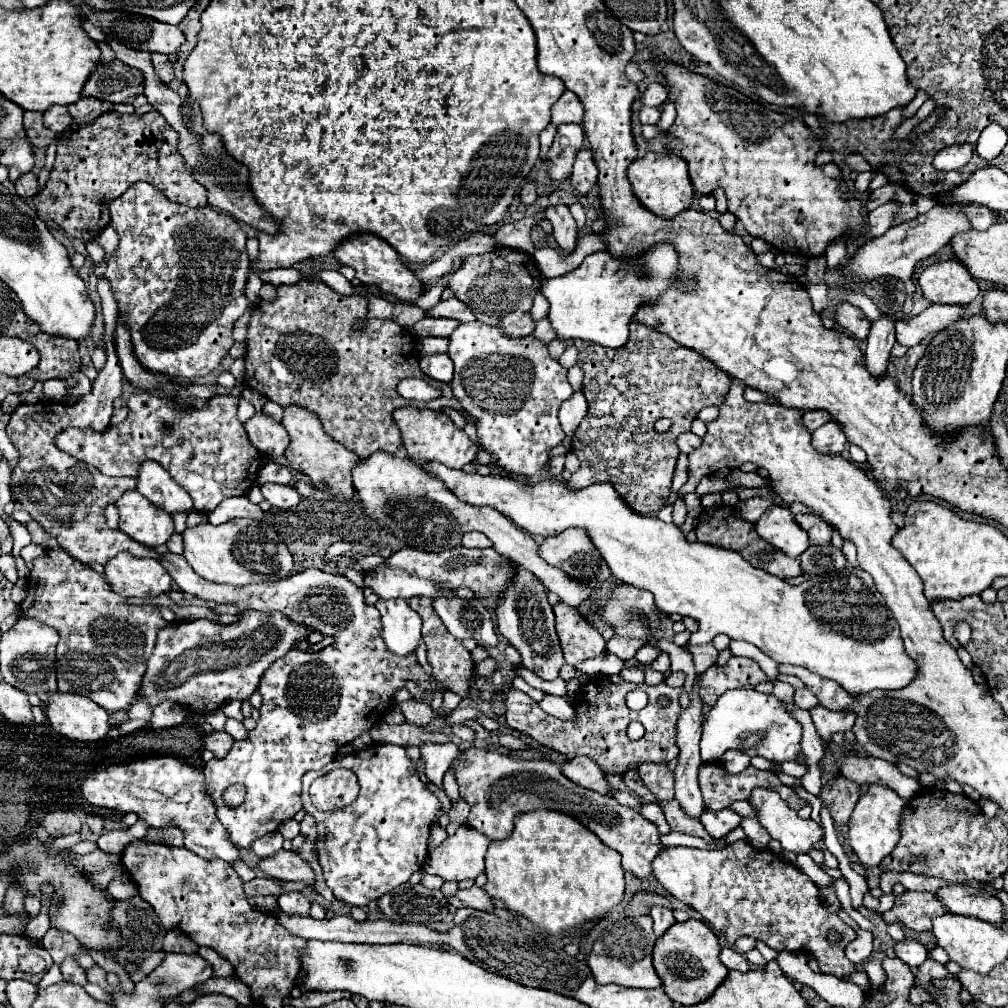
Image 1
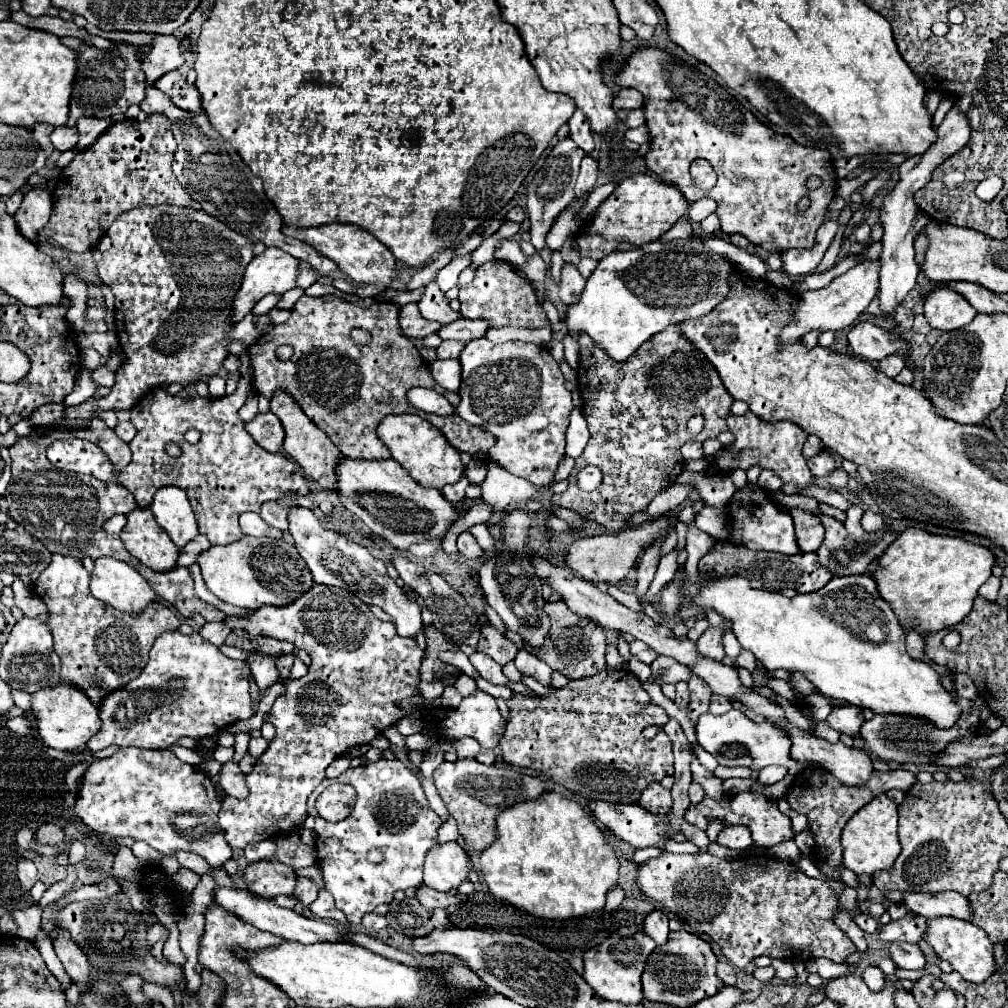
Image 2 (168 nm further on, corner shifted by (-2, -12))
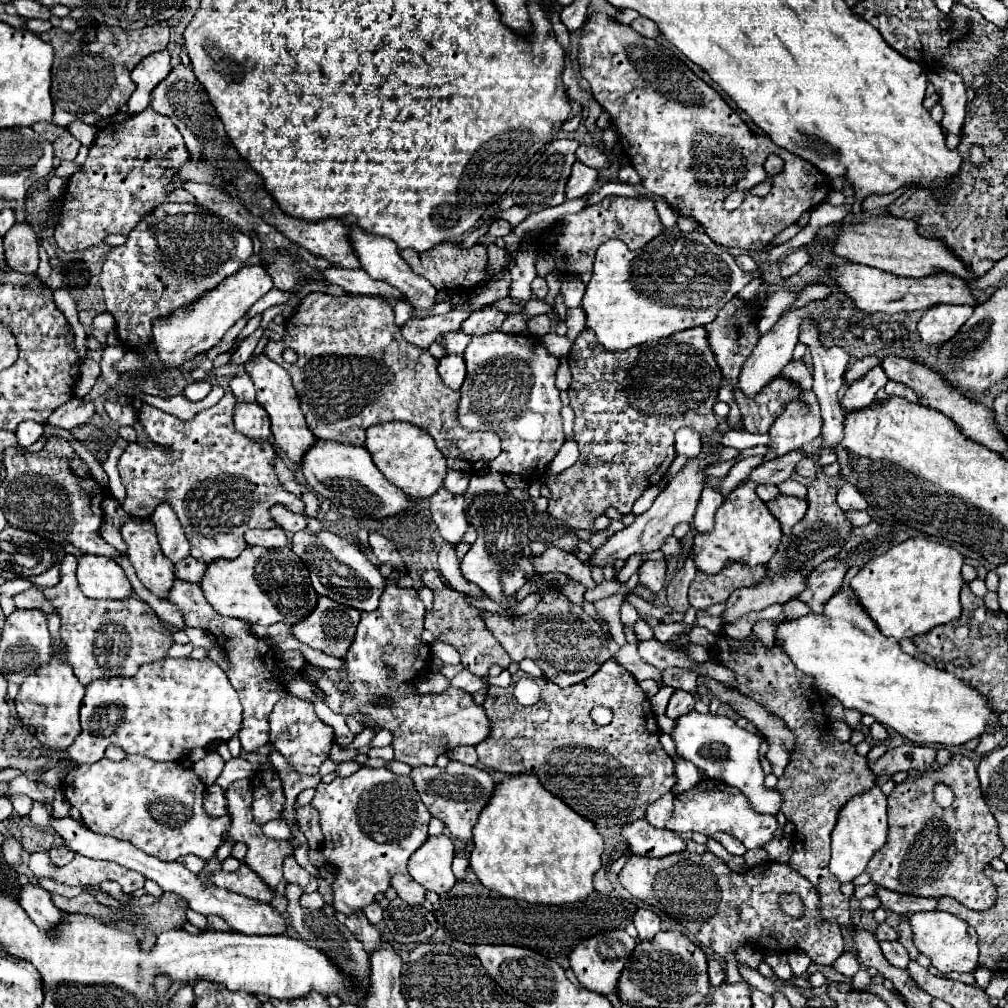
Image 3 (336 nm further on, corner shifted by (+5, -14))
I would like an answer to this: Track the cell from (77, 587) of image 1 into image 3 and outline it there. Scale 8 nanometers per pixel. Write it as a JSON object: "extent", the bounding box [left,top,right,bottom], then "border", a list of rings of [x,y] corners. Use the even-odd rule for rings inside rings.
{"extent":[42,554,174,686],"border":[[[66,554],[60,566],[60,584],[42,588],[42,592],[58,610],[62,620],[60,634],[68,646],[66,654],[56,656],[74,668],[78,680],[86,686],[96,678],[134,676],[142,664],[164,658],[174,640],[168,638],[170,630],[164,628],[164,622],[154,614],[154,610],[134,596],[124,600],[92,600],[84,596],[76,580],[76,564],[76,556]]]}

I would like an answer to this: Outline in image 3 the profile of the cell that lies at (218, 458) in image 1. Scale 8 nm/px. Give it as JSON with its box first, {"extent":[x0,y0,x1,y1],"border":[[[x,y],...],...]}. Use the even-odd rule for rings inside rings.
{"extent":[118,392,304,564],"border":[[[226,392],[216,406],[200,410],[192,420],[180,420],[162,410],[156,410],[154,406],[144,404],[138,414],[138,422],[144,426],[150,440],[160,448],[144,448],[132,442],[118,460],[120,478],[128,492],[126,502],[122,504],[124,512],[132,518],[148,520],[160,502],[168,502],[176,512],[176,516],[180,518],[182,530],[192,546],[192,558],[204,564],[212,564],[220,558],[236,560],[240,552],[248,546],[244,540],[246,530],[276,528],[278,522],[270,516],[270,508],[274,504],[282,504],[296,514],[304,512],[304,502],[294,494],[286,492],[274,474],[274,464],[272,464],[276,458],[274,446],[270,446],[268,440],[246,438],[234,428],[232,422],[234,404],[236,404],[234,394]]]}

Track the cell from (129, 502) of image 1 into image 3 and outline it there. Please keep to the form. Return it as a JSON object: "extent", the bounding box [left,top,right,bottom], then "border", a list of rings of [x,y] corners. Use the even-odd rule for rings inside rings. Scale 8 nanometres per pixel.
{"extent":[122,518,174,598],"border":[[[132,518],[122,526],[122,538],[128,544],[128,558],[144,588],[158,598],[166,598],[174,584],[174,564],[164,558],[152,522]]]}

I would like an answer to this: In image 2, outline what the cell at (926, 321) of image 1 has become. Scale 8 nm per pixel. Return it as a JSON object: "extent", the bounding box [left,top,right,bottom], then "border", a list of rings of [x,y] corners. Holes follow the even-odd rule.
{"extent":[879,354,907,378],"border":[[[891,354],[879,362],[879,370],[885,372],[889,378],[895,378],[905,368],[905,360],[907,358],[903,354]]]}

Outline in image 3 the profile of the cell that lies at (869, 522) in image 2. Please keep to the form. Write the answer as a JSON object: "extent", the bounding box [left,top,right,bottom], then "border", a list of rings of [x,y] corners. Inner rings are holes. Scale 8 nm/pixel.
{"extent":[778,478,806,498],"border":[[[788,478],[786,482],[780,482],[780,484],[778,484],[778,490],[784,492],[784,494],[788,494],[788,496],[806,498],[806,486],[800,484],[800,482],[796,482],[796,480],[792,480],[792,478]]]}

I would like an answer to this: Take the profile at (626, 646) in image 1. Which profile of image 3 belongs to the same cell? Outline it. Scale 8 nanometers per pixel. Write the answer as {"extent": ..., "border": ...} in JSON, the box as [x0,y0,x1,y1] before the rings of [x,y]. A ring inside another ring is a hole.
{"extent":[638,638,700,672],"border":[[[656,638],[640,642],[638,652],[648,664],[656,666],[658,670],[678,666],[678,668],[686,668],[686,670],[692,670],[692,672],[700,672],[700,664],[696,664],[694,660],[688,660],[684,654],[672,650],[672,646],[666,646],[664,642],[658,642]]]}

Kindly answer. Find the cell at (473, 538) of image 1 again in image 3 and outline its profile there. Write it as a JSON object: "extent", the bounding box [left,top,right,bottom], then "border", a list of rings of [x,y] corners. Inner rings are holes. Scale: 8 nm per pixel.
{"extent":[430,488,468,544],"border":[[[440,488],[430,498],[432,520],[436,522],[442,538],[452,544],[458,544],[468,528],[464,508],[466,508],[464,496],[456,496],[456,494],[448,492],[446,488]]]}

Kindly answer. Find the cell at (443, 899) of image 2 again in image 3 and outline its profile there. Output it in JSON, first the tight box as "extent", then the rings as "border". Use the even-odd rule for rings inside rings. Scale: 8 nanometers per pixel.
{"extent":[390,874,426,904],"border":[[[392,874],[390,884],[396,890],[398,898],[402,898],[404,902],[408,902],[408,904],[422,904],[424,902],[426,890],[418,882],[414,882],[408,874]]]}

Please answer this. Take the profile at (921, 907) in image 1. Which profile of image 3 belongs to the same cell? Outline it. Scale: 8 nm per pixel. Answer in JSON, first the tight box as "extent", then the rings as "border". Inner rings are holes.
{"extent":[874,922,898,940],"border":[[[886,922],[878,924],[878,928],[876,928],[874,934],[876,934],[878,940],[898,940],[898,932],[892,926],[888,926]]]}

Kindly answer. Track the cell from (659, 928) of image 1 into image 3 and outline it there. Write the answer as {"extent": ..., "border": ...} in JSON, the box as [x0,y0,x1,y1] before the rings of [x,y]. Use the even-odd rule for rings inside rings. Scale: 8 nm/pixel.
{"extent":[634,908,660,940],"border":[[[638,908],[634,914],[634,926],[638,930],[638,938],[648,940],[660,932],[660,916],[650,908]]]}

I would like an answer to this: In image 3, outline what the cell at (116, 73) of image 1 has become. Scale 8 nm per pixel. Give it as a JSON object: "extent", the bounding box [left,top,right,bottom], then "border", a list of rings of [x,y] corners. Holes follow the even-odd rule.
{"extent":[38,22,168,126],"border":[[[156,22],[154,26],[146,26],[140,30],[124,30],[116,26],[106,26],[106,24],[92,24],[96,38],[86,42],[82,36],[86,36],[86,28],[74,30],[74,32],[64,32],[62,28],[50,28],[48,32],[38,34],[44,42],[52,44],[54,48],[54,64],[52,64],[52,102],[54,102],[54,124],[58,126],[68,126],[74,120],[86,122],[86,124],[96,124],[102,118],[114,116],[132,96],[134,82],[130,80],[130,72],[134,66],[146,58],[152,52],[164,50],[168,46],[168,22]]]}

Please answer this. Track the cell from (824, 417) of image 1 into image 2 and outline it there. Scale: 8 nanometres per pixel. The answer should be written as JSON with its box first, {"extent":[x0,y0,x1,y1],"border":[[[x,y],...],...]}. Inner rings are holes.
{"extent":[803,436,823,458],"border":[[[809,436],[803,446],[803,456],[811,458],[811,456],[815,456],[815,452],[821,452],[821,450],[823,450],[823,442],[817,436]]]}

